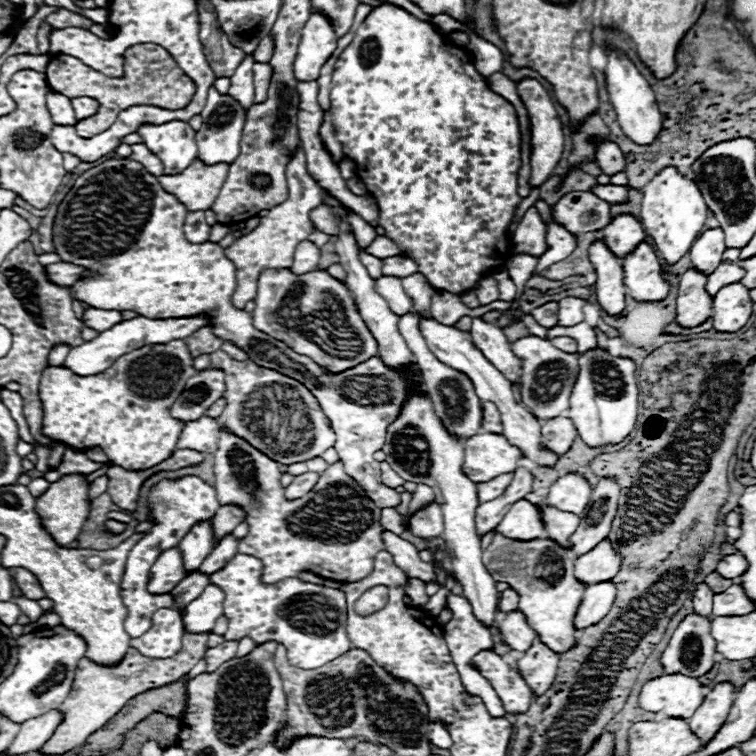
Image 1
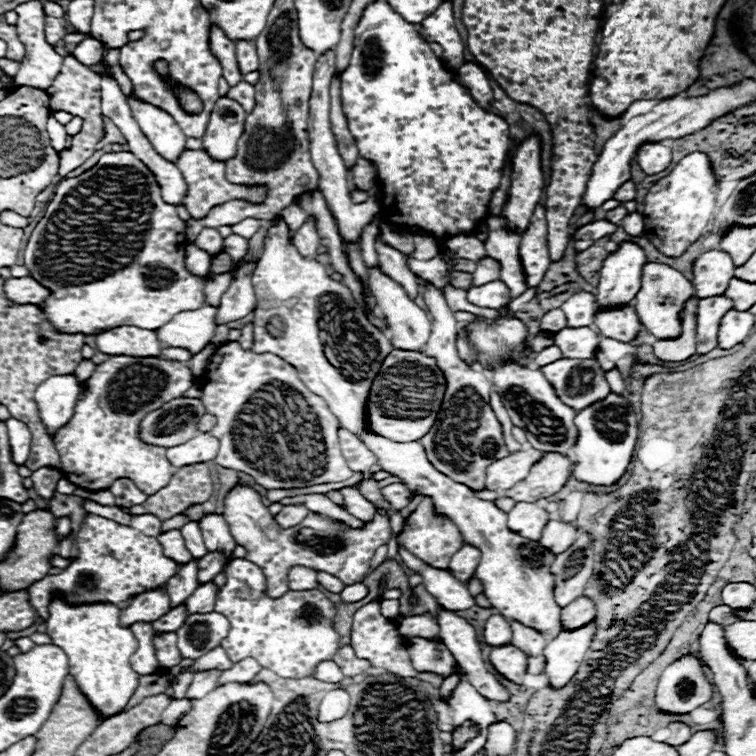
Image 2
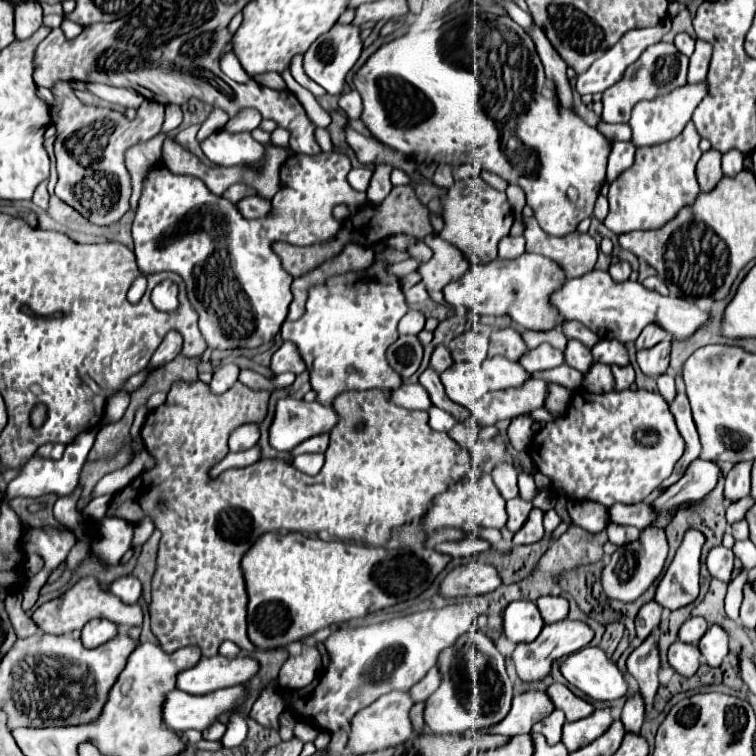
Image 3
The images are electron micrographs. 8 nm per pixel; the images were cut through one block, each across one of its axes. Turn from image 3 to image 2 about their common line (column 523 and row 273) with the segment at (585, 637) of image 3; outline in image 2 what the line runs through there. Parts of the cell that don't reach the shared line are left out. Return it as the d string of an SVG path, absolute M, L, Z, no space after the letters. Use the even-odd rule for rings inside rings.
M646 262L644 264L644 274L642 274L642 288L636 294L634 308L638 312L640 324L658 340L674 340L682 334L682 320L680 320L680 310L684 304L694 296L692 284L682 276L678 270L666 266L666 264L654 264Z

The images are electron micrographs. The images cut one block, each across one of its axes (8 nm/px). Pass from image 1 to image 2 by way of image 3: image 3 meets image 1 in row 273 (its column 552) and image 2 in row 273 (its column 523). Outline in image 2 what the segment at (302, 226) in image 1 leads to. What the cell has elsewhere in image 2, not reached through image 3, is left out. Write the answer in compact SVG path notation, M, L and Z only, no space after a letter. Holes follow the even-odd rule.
M220 254L220 256L216 256L212 260L212 272L214 274L224 274L228 270L230 270L230 258L228 258L228 254Z

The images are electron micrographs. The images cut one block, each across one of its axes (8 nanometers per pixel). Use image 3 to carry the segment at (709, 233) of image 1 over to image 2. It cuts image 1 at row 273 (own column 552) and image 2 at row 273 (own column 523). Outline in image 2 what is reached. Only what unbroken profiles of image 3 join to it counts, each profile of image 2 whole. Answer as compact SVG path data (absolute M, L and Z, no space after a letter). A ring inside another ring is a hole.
M708 250L694 262L692 286L698 298L722 296L728 290L728 282L734 278L732 258L722 250Z

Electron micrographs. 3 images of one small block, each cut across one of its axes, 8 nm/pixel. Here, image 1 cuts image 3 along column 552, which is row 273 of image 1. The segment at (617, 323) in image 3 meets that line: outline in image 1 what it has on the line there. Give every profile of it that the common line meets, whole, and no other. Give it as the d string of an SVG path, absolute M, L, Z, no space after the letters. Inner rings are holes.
M302 240L296 246L294 252L294 264L292 264L292 272L294 274L306 274L312 270L318 270L318 258L320 258L320 250L316 244L312 244L310 240Z

